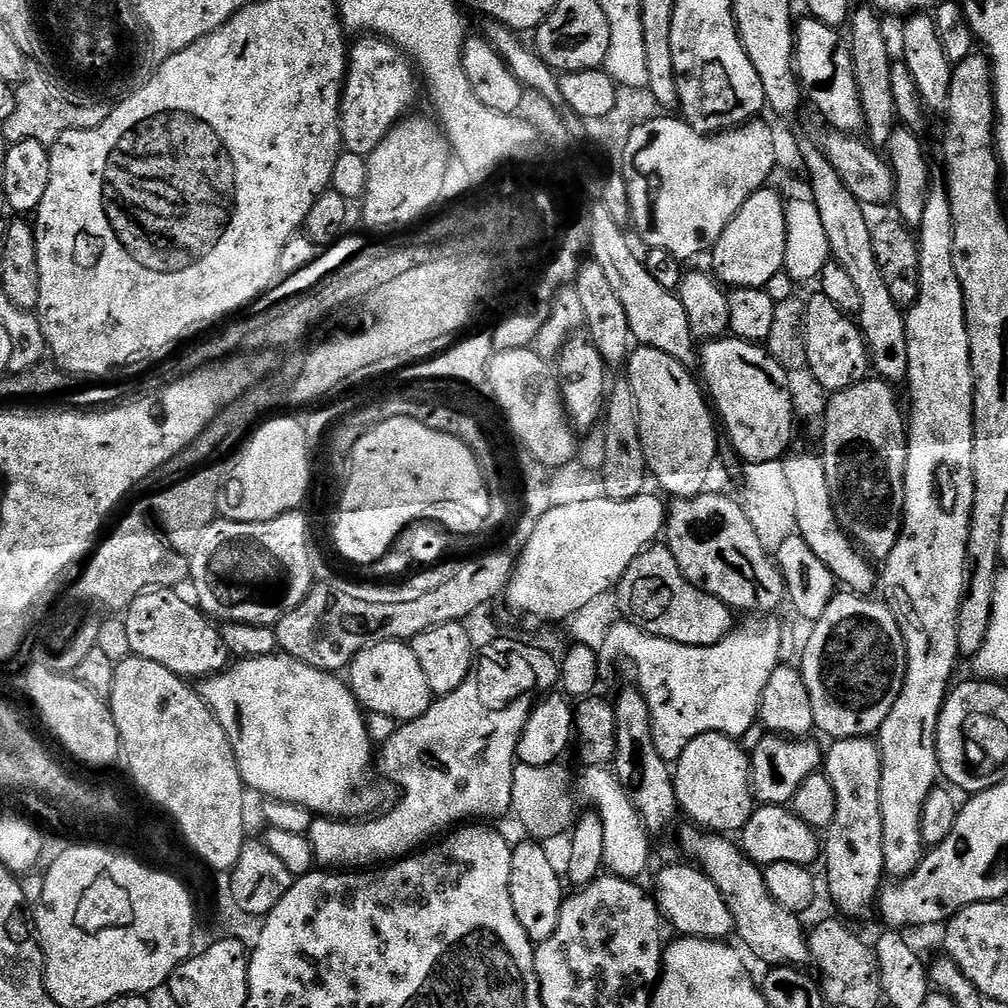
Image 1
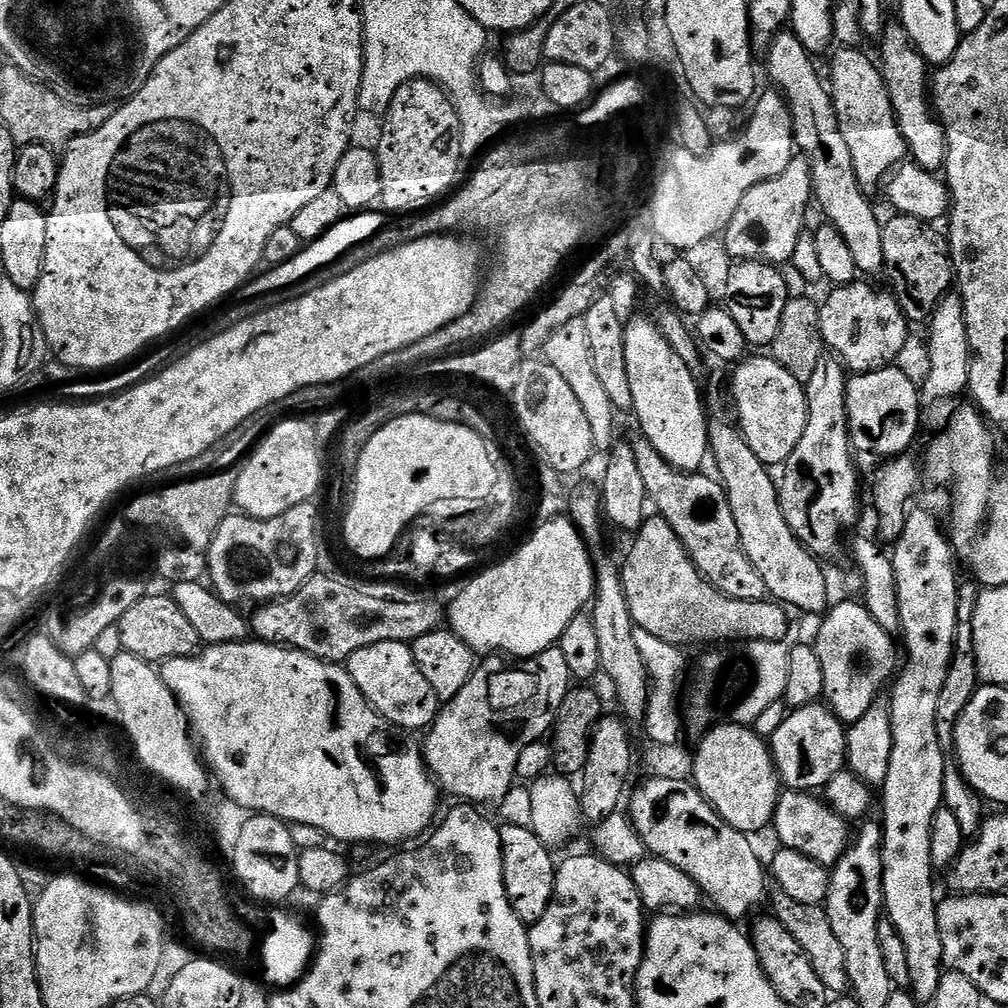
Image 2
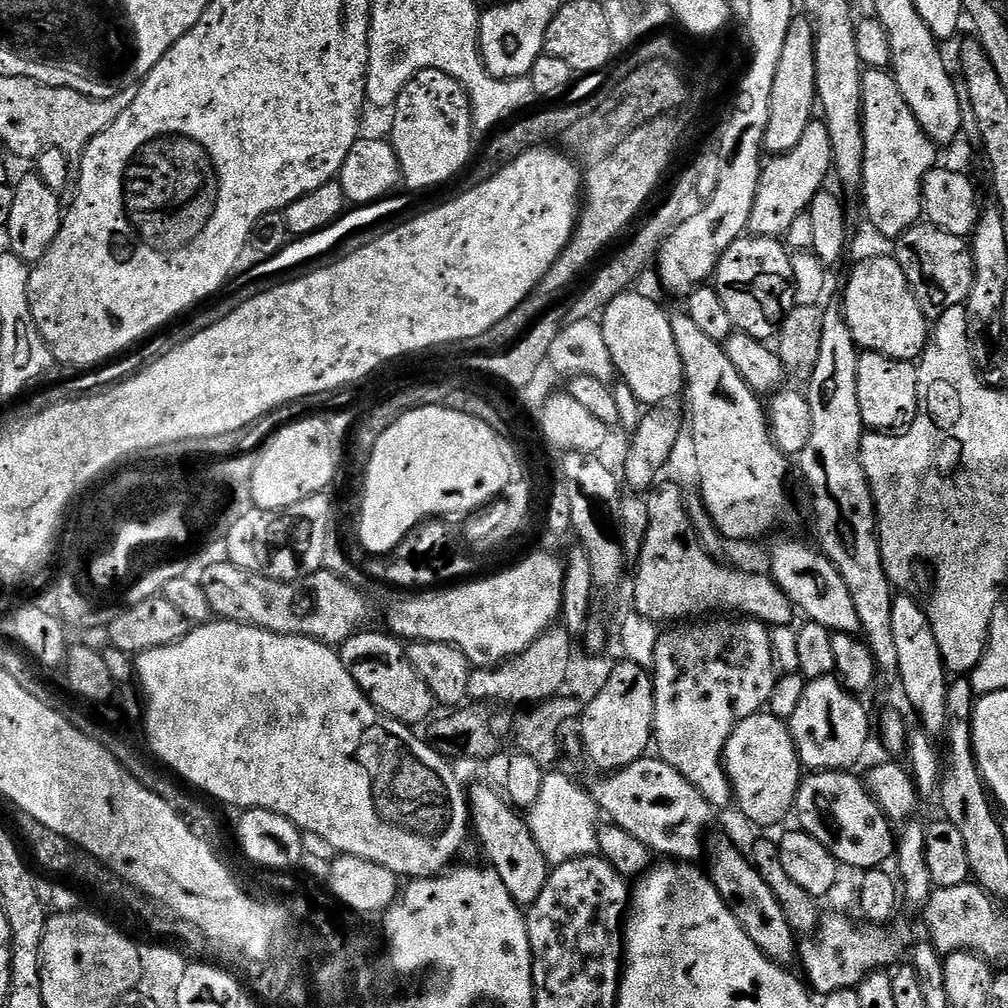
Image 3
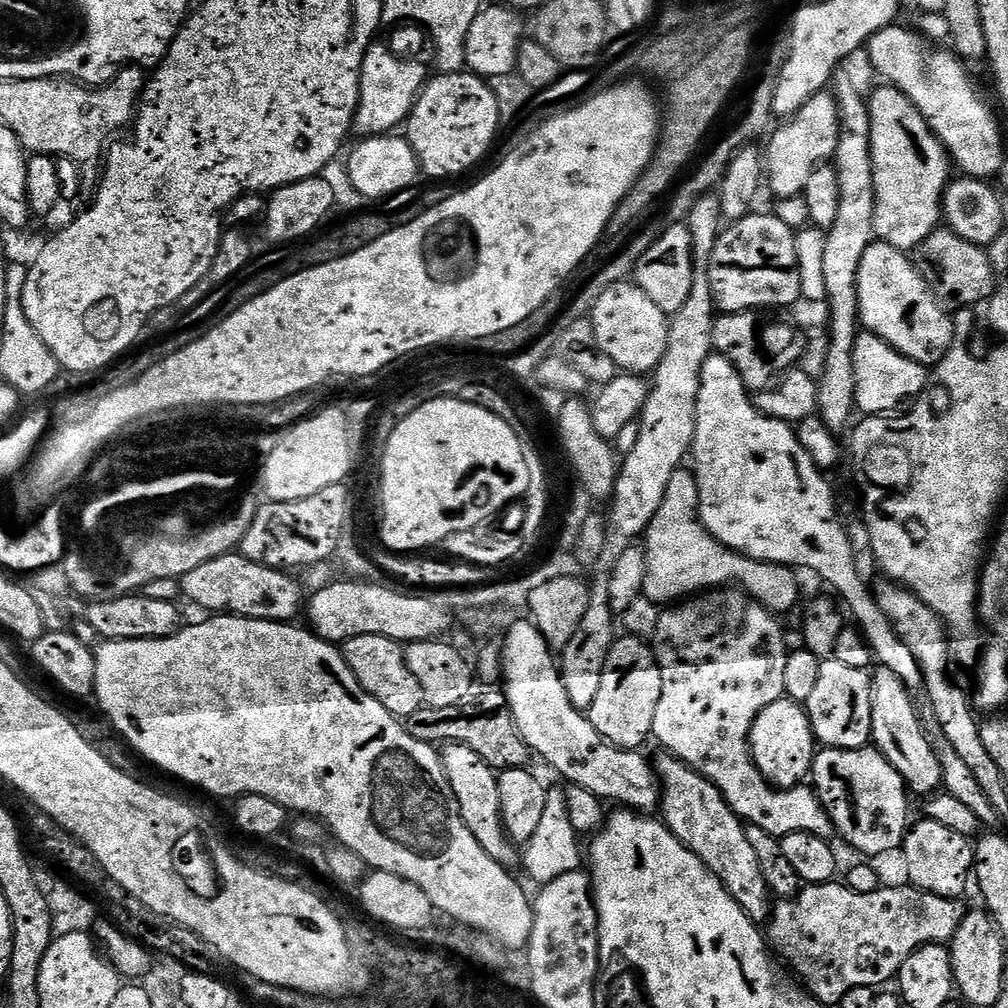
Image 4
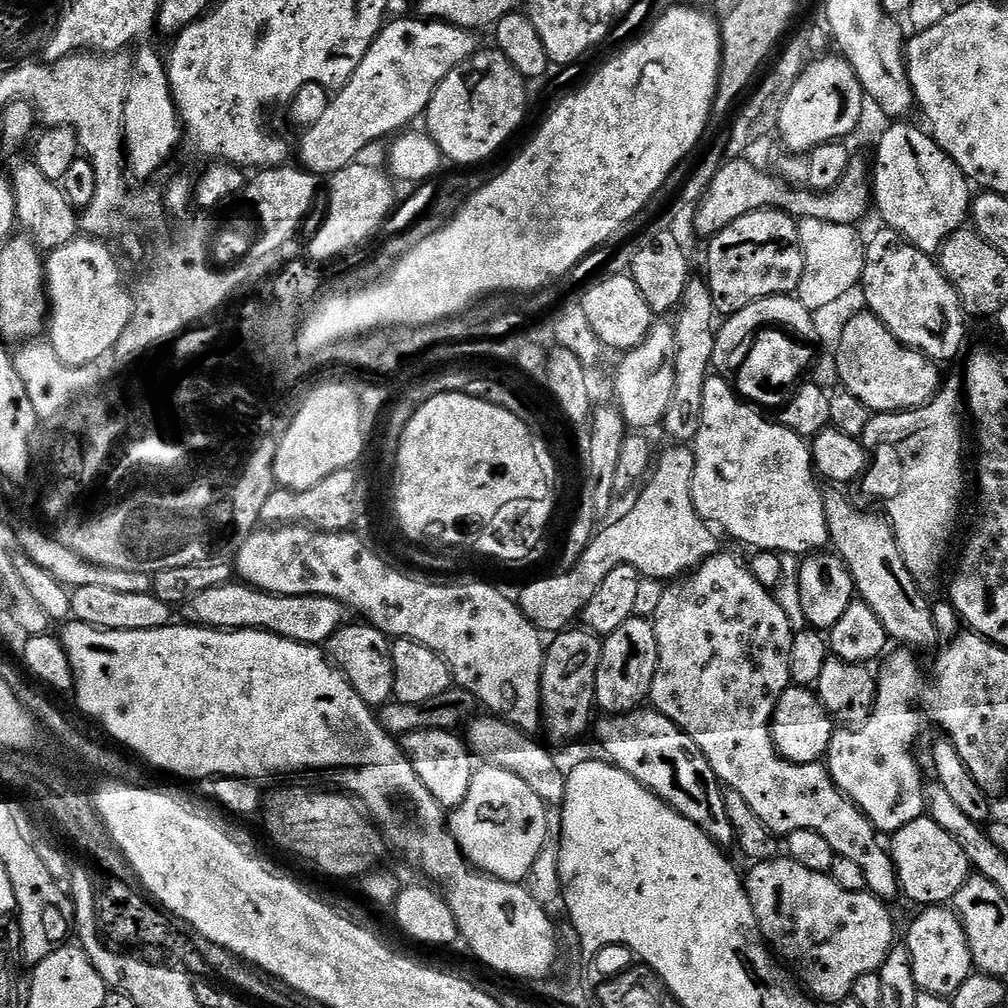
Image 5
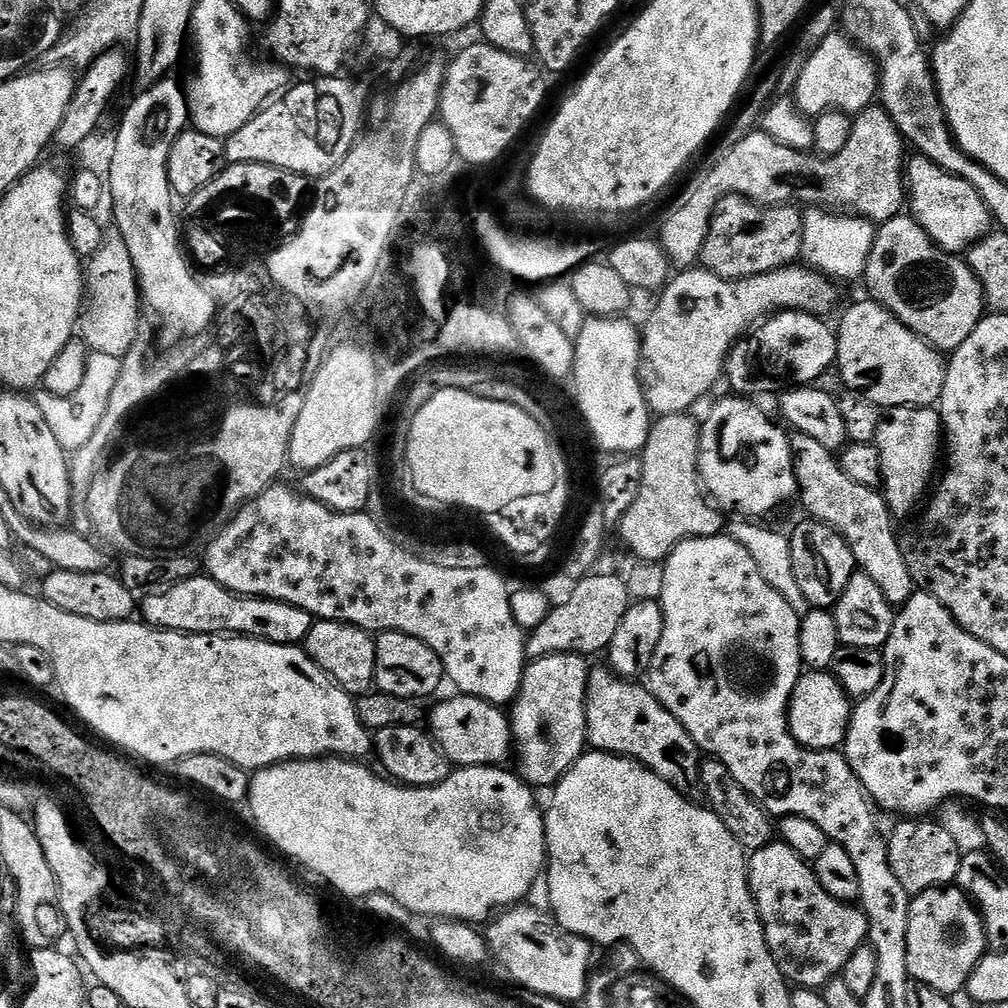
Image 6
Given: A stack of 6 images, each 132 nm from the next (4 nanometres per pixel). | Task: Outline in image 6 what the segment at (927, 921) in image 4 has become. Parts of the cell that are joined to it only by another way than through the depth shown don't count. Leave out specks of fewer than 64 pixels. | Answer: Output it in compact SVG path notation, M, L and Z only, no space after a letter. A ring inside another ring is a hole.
M783 842L767 844L762 846L762 850L748 856L748 885L760 920L764 923L770 954L780 964L784 979L796 988L824 989L831 980L837 979L843 973L846 962L850 962L854 955L854 950L865 947L868 940L868 919L863 908L826 894L826 890L822 890L822 882L818 882L815 867L794 854L794 850L790 850L790 846Z

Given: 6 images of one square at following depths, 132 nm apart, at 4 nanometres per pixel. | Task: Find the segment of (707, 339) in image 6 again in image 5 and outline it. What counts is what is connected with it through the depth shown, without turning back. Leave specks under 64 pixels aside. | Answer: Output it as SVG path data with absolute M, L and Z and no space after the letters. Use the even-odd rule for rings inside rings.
M653 323L652 329L629 352L619 357L620 365L616 368L616 381L612 388L616 391L615 407L632 430L648 430L663 421L664 415L674 390L676 375L673 360L676 359L676 334L671 323Z

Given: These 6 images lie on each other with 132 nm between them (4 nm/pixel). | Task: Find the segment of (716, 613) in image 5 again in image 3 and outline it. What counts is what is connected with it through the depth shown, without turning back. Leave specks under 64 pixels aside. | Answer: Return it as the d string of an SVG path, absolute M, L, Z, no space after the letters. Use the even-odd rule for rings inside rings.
M700 618L695 622L684 622L679 626L672 626L669 632L661 631L657 638L657 648L654 660L650 669L652 677L652 689L654 690L654 748L659 759L665 760L686 782L690 782L708 799L708 803L713 809L720 810L727 804L733 803L732 784L728 781L728 771L724 768L724 747L730 738L730 734L735 730L740 721L750 718L755 712L761 711L769 703L771 692L775 688L778 679L778 657L774 647L774 636L770 631L769 625L763 624L760 620L751 618Z

